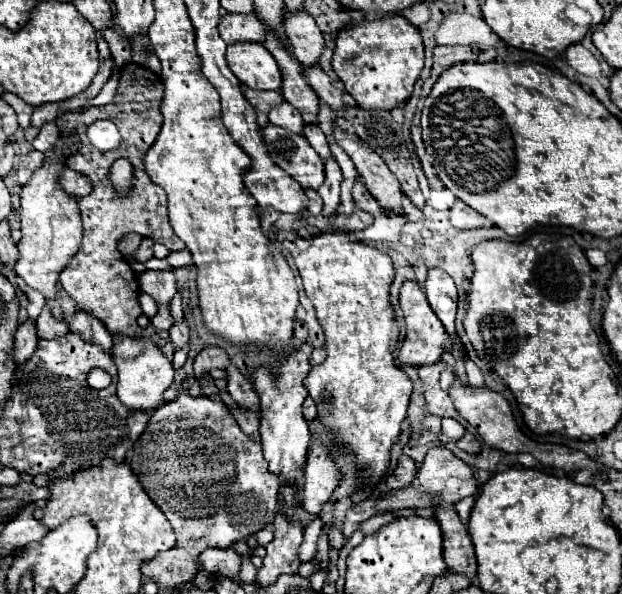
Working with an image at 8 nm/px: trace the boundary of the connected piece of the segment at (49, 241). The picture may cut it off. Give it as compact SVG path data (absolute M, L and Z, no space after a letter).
M60 136L58 142L50 152L46 152L42 168L38 168L28 184L20 192L22 208L22 238L18 242L20 258L16 260L16 274L26 282L26 286L44 294L44 298L56 296L56 282L60 272L68 266L70 256L76 254L80 240L82 240L82 220L80 208L74 196L66 194L58 184L64 168L66 158L80 148L78 136Z

